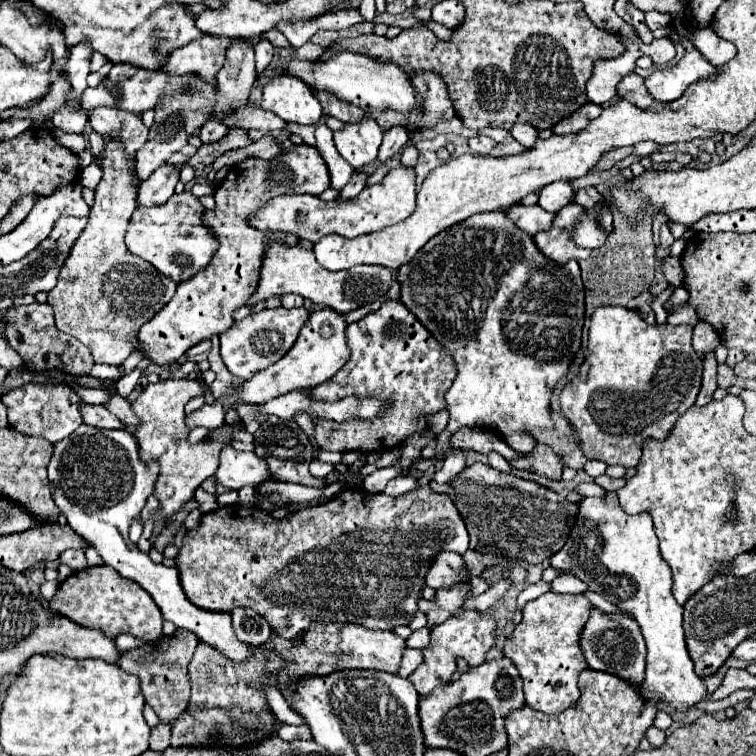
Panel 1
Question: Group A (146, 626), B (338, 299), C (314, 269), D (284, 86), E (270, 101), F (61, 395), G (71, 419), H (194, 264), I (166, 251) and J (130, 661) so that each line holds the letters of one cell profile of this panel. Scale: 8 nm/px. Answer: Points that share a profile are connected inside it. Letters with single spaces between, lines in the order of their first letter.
A
B C
D E
F G
H I
J

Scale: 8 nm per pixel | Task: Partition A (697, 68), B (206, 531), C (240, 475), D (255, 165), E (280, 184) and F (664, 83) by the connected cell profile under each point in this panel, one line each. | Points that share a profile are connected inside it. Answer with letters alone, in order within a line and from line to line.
A F
B
C
D E

